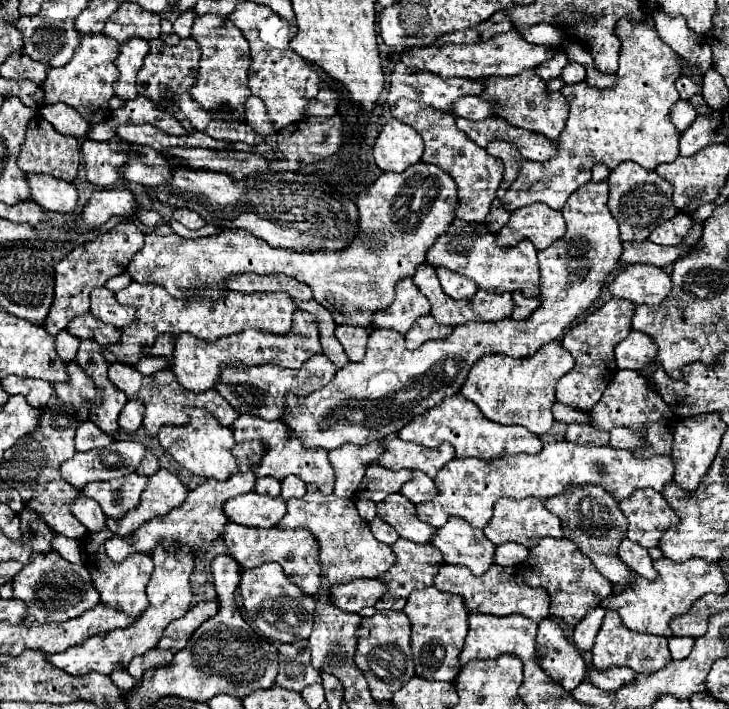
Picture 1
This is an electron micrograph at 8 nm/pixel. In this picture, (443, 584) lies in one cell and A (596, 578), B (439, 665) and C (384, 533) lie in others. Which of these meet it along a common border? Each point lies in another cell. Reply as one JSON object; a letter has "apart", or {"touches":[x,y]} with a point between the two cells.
{"A":{"touches":[536,588]},"B":{"touches":[453,594]},"C":"apart"}

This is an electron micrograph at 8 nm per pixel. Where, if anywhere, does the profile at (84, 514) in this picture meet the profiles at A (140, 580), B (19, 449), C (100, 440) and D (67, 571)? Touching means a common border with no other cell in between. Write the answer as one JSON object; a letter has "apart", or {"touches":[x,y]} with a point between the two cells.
{"A":{"touches":[97,531]},"B":{"touches":[75,516]},"C":"apart","D":"apart"}

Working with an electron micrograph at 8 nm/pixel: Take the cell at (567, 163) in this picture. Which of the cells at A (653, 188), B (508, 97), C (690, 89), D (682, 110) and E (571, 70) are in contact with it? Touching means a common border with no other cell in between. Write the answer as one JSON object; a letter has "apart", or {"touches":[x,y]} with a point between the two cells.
{"A":{"touches":[633,162]},"B":{"touches":[567,114]},"C":{"touches":[676,87]},"D":{"touches":[670,117]},"E":{"touches":[575,82]}}

